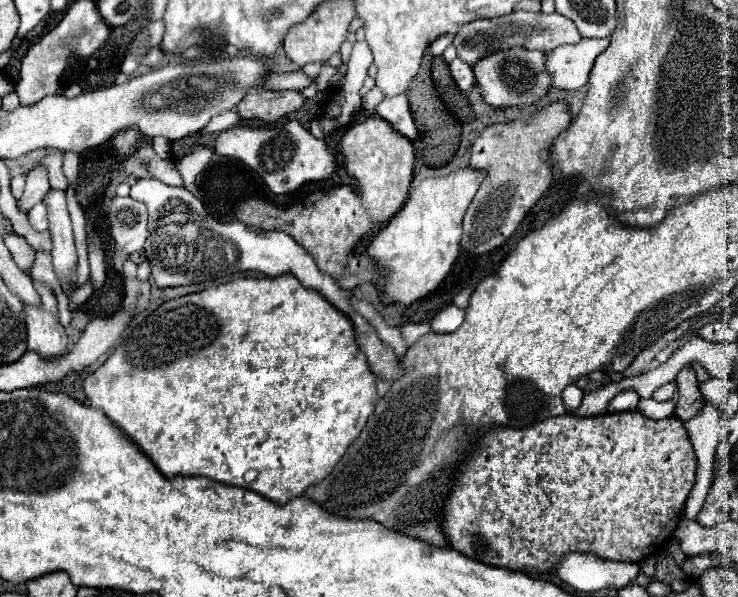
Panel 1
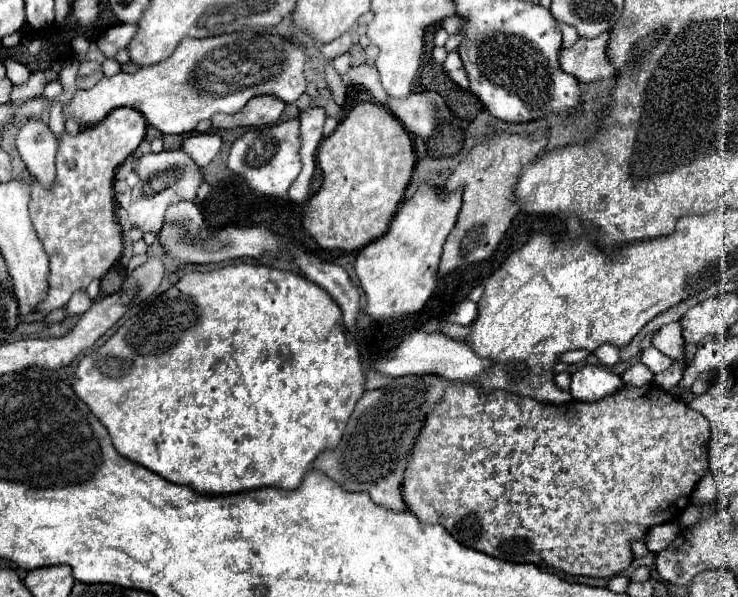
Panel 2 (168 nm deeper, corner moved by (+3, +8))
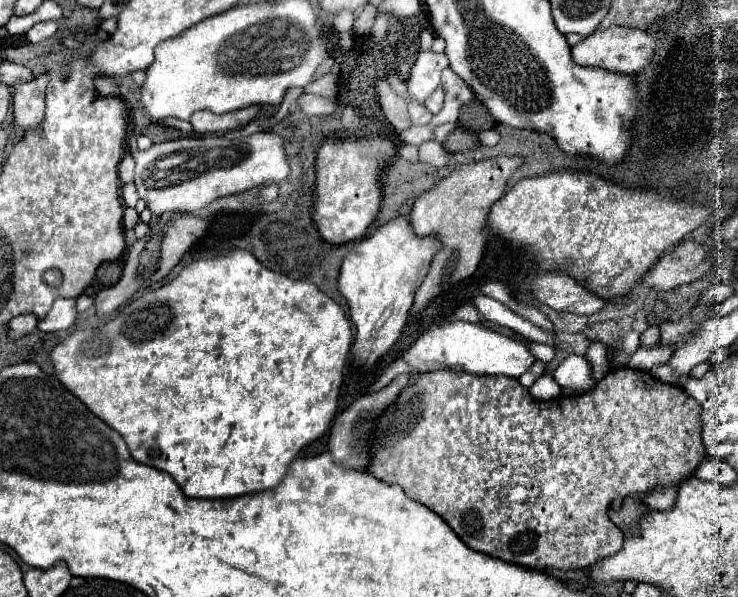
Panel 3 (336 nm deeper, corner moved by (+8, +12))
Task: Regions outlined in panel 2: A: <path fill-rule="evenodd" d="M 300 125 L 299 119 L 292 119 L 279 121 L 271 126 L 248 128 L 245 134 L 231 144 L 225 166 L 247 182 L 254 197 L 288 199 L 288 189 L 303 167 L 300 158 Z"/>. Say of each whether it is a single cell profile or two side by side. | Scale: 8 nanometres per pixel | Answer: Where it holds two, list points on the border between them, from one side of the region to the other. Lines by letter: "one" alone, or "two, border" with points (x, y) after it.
A: one

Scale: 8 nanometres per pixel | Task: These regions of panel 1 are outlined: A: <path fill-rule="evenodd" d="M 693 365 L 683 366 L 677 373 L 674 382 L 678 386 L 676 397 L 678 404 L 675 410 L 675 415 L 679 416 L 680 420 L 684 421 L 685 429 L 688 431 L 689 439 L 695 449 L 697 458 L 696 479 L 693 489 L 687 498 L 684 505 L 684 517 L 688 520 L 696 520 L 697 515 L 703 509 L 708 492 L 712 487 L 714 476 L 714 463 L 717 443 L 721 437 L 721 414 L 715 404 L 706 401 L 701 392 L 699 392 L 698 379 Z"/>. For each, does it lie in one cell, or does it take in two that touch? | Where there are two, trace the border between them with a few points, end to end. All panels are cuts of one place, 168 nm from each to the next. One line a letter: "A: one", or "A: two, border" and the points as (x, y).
A: two, border (706, 401), (694, 416), (684, 421)

